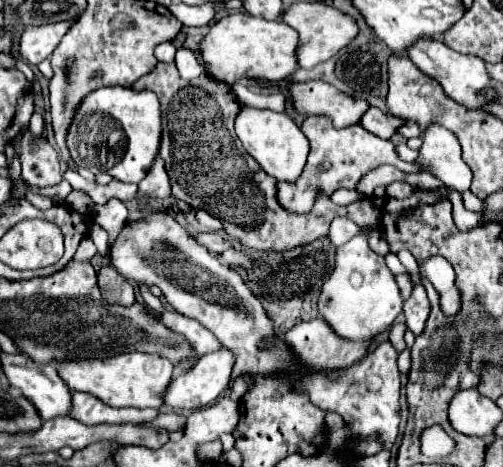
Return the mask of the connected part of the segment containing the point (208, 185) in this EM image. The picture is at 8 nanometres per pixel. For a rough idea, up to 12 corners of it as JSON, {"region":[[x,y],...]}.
{"region":[[158,64],[134,82],[162,104],[172,194],[258,252],[336,216],[380,228],[368,200],[288,214],[234,132],[232,86]]}

